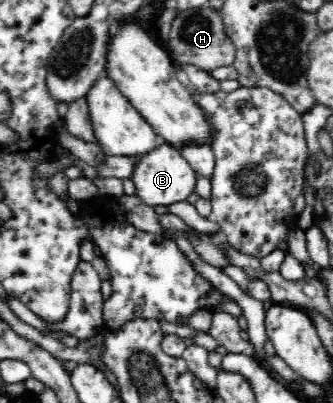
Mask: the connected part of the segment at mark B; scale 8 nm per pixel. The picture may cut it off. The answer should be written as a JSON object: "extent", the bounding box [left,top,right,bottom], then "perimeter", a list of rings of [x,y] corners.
{"extent":[130,143,197,206],"perimeter":[[[165,143],[151,150],[149,154],[137,155],[137,162],[130,178],[136,186],[136,195],[149,206],[170,205],[185,201],[195,192],[197,173],[173,146]]]}

